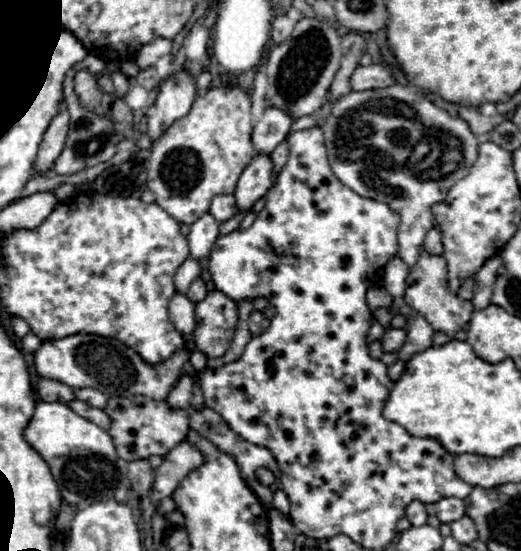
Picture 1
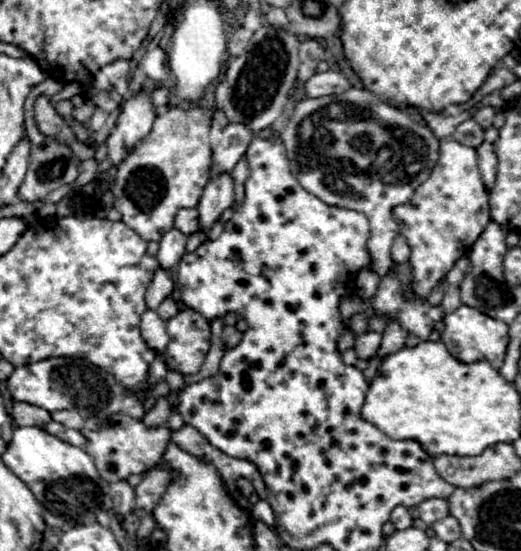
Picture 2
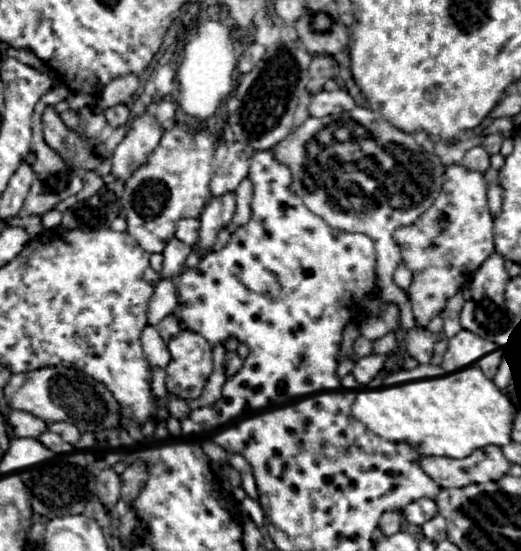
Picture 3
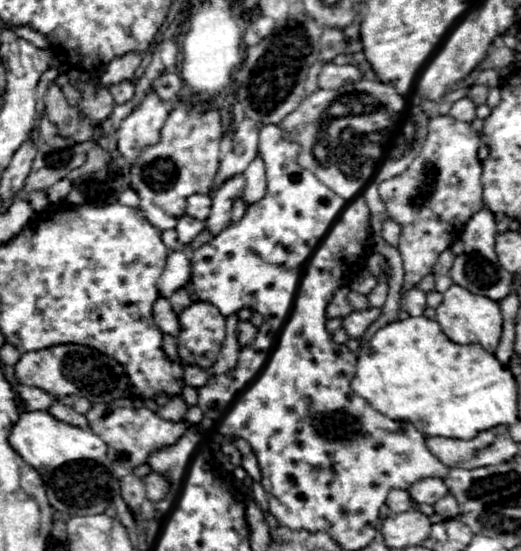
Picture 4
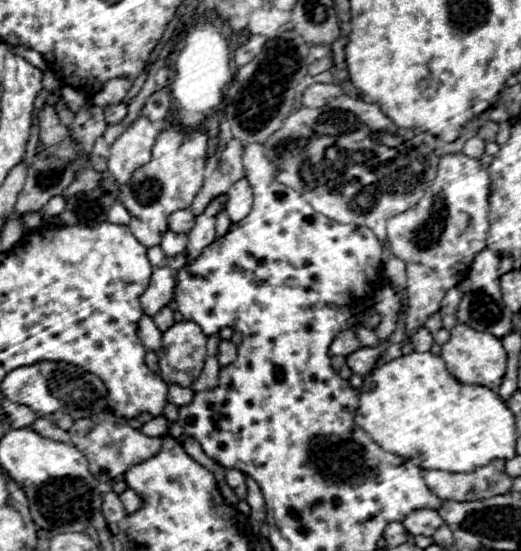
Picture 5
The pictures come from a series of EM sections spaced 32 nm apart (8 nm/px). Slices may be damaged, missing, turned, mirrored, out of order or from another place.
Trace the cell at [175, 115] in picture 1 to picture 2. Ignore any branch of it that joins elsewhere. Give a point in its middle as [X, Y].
[138, 115]

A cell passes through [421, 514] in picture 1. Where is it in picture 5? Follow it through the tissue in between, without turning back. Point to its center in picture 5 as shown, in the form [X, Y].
[396, 535]

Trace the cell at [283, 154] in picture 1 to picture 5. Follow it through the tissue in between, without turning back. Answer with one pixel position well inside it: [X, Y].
[240, 195]

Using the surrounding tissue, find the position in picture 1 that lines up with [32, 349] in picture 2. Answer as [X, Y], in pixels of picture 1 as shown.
[59, 326]

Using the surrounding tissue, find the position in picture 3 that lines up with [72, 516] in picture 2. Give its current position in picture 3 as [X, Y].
[58, 503]

